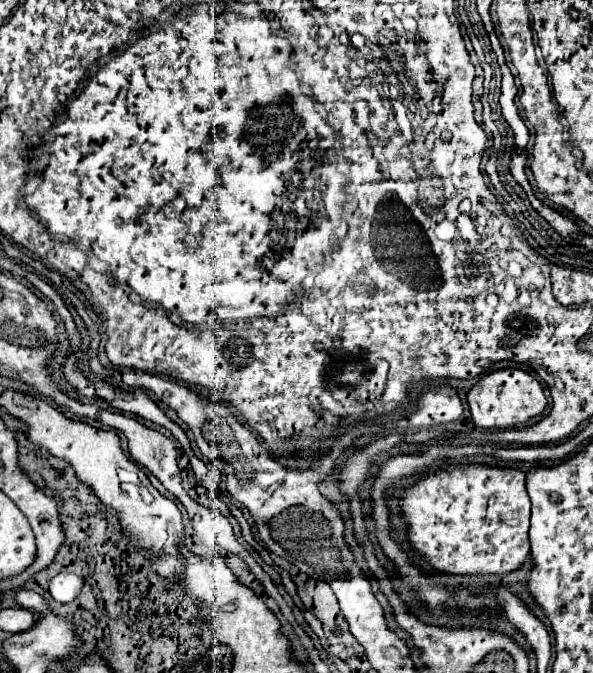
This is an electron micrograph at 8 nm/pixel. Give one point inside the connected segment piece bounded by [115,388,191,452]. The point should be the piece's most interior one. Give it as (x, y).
(138, 403)

